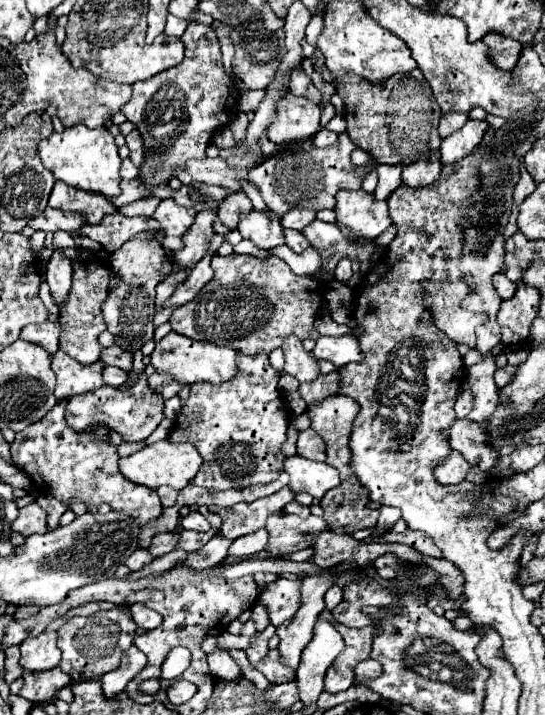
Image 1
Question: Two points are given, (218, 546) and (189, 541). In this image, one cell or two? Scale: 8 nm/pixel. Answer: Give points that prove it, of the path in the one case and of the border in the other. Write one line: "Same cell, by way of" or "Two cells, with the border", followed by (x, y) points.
Two cells, with the border (188, 554), (201, 549), (205, 543), (211, 540), (211, 537), (217, 534)

